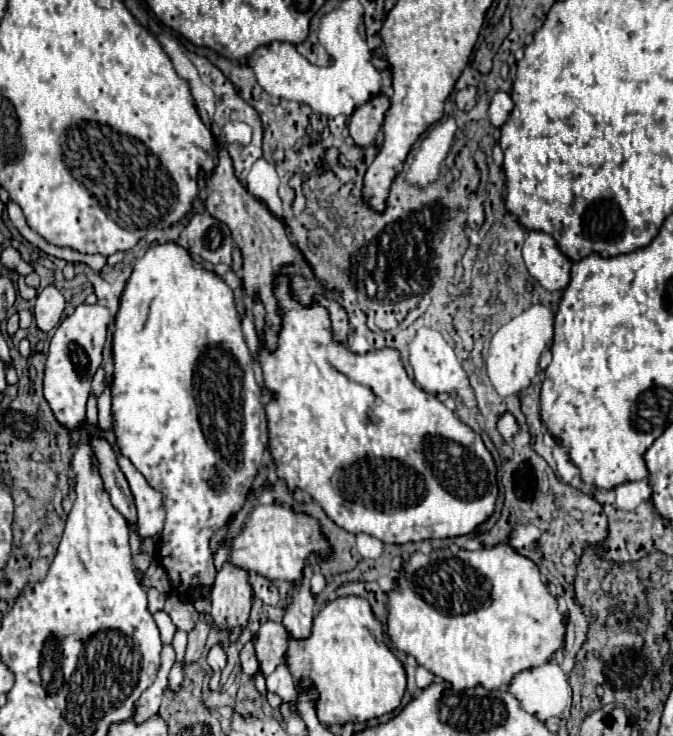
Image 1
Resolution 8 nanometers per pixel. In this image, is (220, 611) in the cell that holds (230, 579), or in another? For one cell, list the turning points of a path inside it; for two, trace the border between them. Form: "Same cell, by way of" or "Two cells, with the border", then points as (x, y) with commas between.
Same cell, by way of (231, 597)

